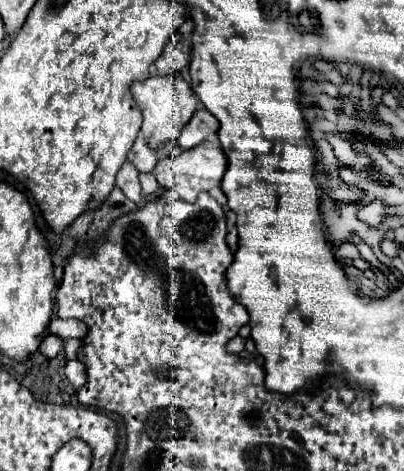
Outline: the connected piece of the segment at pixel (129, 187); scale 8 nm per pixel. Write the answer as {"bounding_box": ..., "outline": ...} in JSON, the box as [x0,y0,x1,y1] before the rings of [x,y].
{"bounding_box":[117,162,141,202],"outline":[[[125,162],[117,174],[117,186],[125,192],[131,202],[141,200],[141,186],[139,186],[139,172],[133,168],[131,162]]]}

